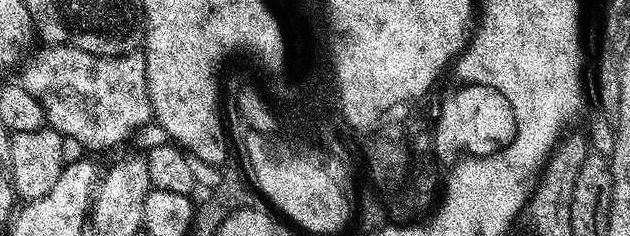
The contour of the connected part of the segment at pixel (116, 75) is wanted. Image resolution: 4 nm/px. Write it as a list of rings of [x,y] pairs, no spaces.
[[[46,46],[43,47],[42,54],[35,60],[34,65],[27,70],[20,83],[23,88],[28,90],[28,94],[32,94],[42,103],[42,109],[46,111],[46,123],[54,131],[59,132],[61,136],[68,138],[77,138],[87,150],[94,148],[114,148],[117,144],[122,144],[130,135],[137,133],[139,130],[151,123],[154,115],[154,108],[150,105],[150,91],[148,90],[148,78],[146,77],[146,53],[139,50],[130,52],[127,56],[97,56],[96,54],[88,54],[84,50],[76,50],[75,48],[67,48],[65,46]]]

